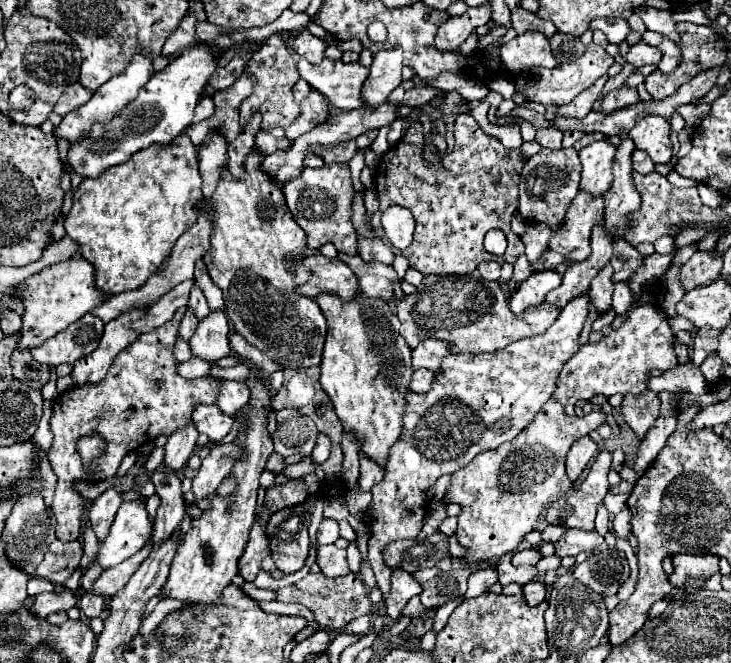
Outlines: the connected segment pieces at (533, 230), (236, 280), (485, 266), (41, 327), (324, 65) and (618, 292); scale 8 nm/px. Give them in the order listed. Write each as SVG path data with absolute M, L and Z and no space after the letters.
M529 224L527 232L521 236L525 244L525 256L529 262L541 256L541 252L545 250L545 242L549 242L549 232L551 228L547 224Z
M251 150L245 158L245 174L241 178L235 178L229 170L221 172L221 180L215 188L215 192L209 198L201 198L197 204L197 212L203 212L203 206L209 204L211 212L211 246L203 254L207 272L211 280L223 290L225 298L225 312L227 318L233 322L233 330L239 332L249 344L257 346L263 354L267 354L271 360L281 364L283 368L309 368L321 364L325 334L327 334L327 322L313 298L301 296L295 292L297 284L303 284L309 278L309 270L297 266L297 274L289 274L285 258L287 256L305 256L305 232L299 228L299 224L293 220L285 198L281 184L277 184L261 166L265 154L259 150Z
M481 262L479 266L479 272L481 272L481 276L483 278L487 278L487 280L499 280L499 274L501 274L501 266L497 264L497 262Z
M69 258L65 262L51 264L43 268L39 274L29 276L23 280L21 288L17 290L23 302L23 316L21 316L21 330L17 338L19 350L37 348L47 338L59 334L69 324L85 316L89 308L95 308L103 302L103 296L93 288L93 266L87 260Z
M299 58L301 78L317 92L321 92L335 108L355 110L363 106L363 82L369 76L369 68L359 62L345 64L343 60L325 58L321 64L309 64L305 58Z
M617 282L615 284L615 292L613 292L613 304L611 304L611 310L617 314L617 316L623 316L629 306L633 304L633 296L631 296L631 290L627 286L627 282Z

